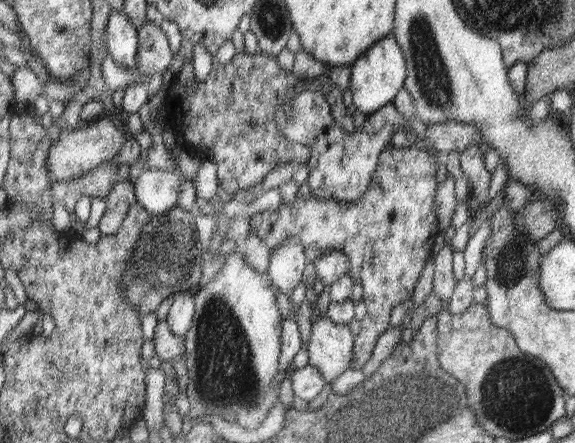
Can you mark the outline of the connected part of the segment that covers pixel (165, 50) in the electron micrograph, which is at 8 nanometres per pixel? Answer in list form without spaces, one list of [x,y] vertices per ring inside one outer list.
[[[146,22],[138,28],[136,69],[147,79],[155,73],[165,71],[173,61],[174,51],[161,27]]]

